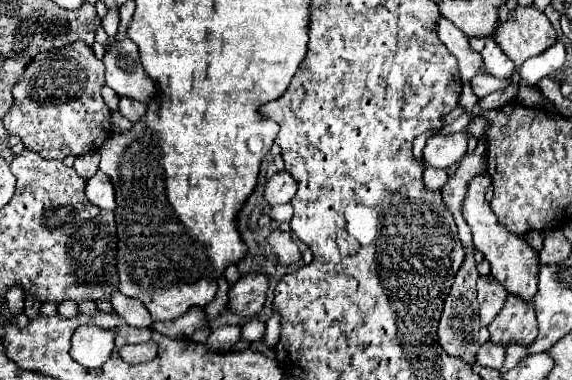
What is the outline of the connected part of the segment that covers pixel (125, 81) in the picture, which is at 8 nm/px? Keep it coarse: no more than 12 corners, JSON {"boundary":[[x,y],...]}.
{"boundary":[[125,38],[103,56],[105,82],[119,96],[151,102],[157,88]]}

